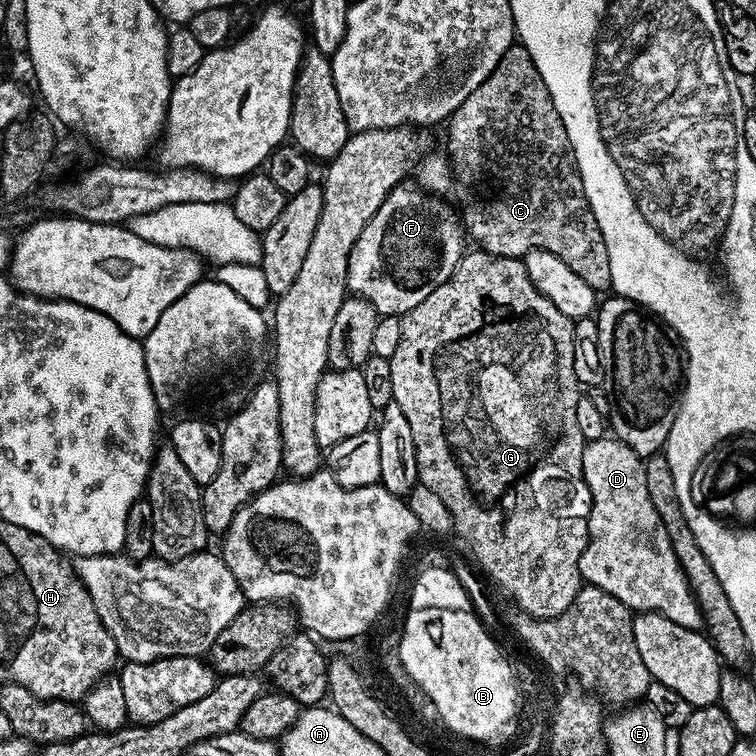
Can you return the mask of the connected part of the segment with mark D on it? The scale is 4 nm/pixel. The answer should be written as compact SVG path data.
M606 434L585 443L582 470L584 481L592 495L592 509L588 515L588 545L580 559L581 577L591 587L606 590L606 594L614 594L614 598L629 605L633 613L657 612L670 618L670 622L678 622L678 626L703 629L704 616L694 598L692 587L688 585L678 554L670 544L670 534L666 532L658 510L654 510L654 502L650 502L650 490L644 485L646 470L641 453L631 448L623 439L615 440L612 434Z

